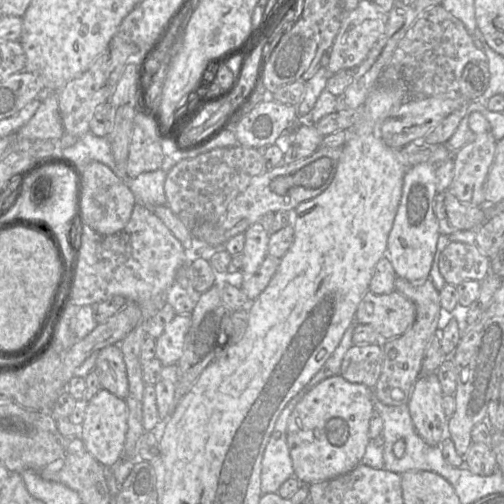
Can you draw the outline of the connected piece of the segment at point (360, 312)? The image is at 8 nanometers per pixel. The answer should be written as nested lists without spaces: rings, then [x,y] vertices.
[[[396,289],[382,295],[367,291],[355,313],[355,322],[371,325],[381,341],[402,335],[415,319],[415,304]]]

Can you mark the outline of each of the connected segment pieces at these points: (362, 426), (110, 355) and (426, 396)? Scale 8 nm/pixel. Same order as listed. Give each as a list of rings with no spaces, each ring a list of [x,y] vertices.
[[[340,374],[315,385],[297,403],[287,426],[287,444],[294,477],[306,484],[326,480],[361,463],[370,442],[369,422],[374,412],[372,388],[352,383]]]
[[[110,345],[97,352],[94,371],[98,375],[102,389],[125,399],[129,392],[126,366],[122,351]]]
[[[436,373],[421,374],[412,389],[407,403],[417,433],[429,445],[439,444],[443,427],[448,425],[449,418],[445,415],[442,405],[443,395]]]

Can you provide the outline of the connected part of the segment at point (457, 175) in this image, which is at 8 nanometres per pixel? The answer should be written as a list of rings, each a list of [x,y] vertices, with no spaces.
[[[474,112],[469,117],[469,128],[475,133],[475,140],[454,155],[454,176],[448,190],[463,204],[467,206],[485,206],[484,184],[488,172],[494,161],[494,154],[497,141],[491,133],[491,127],[485,117]]]

